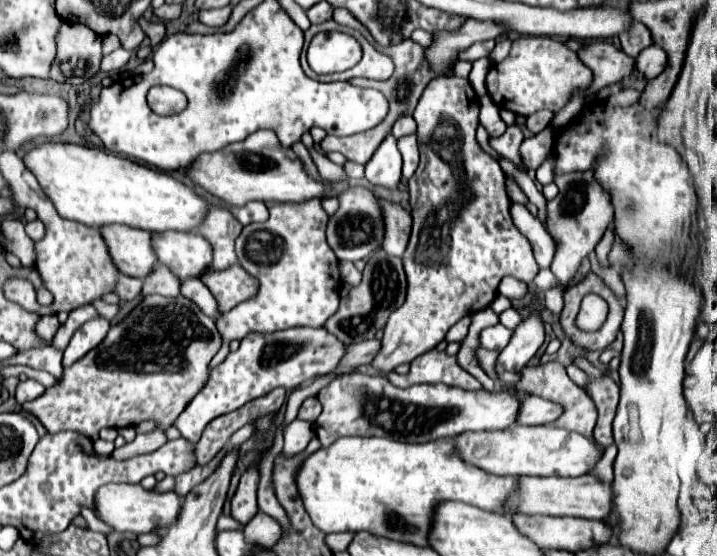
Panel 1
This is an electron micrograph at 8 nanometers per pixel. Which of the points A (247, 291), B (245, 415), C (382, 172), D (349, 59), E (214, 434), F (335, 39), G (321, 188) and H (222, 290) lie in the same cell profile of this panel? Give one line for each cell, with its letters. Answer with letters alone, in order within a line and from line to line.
A H
B E
C
D F
G

